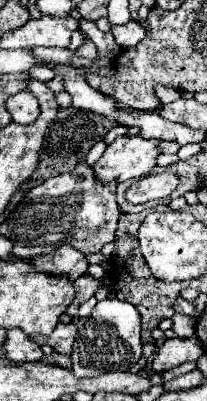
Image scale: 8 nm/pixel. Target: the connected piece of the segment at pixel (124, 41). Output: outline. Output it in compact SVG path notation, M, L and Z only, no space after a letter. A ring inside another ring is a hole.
M129 21L125 25L115 25L111 29L119 47L133 47L145 37L145 29L137 21Z

